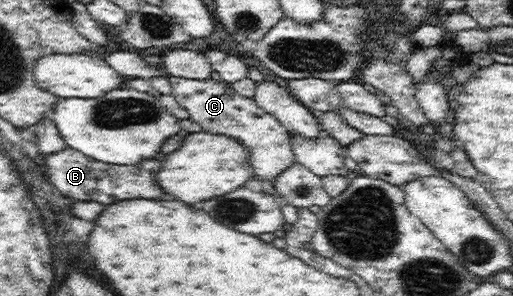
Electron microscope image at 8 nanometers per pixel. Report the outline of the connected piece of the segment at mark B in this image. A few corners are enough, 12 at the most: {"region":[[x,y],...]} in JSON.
{"region":[[74,148],[43,156],[64,197],[165,198],[161,160],[119,166]]}

